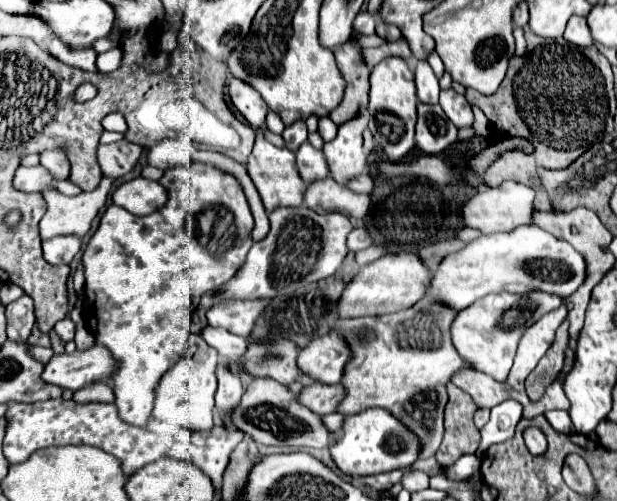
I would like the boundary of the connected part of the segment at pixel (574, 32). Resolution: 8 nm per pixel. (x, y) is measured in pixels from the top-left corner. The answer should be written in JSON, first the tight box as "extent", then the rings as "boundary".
{"extent":[565,17,593,47],"boundary":[[[571,17],[569,25],[565,29],[565,39],[579,45],[579,47],[589,47],[593,43],[593,39],[589,35],[587,19],[585,17]]]}

